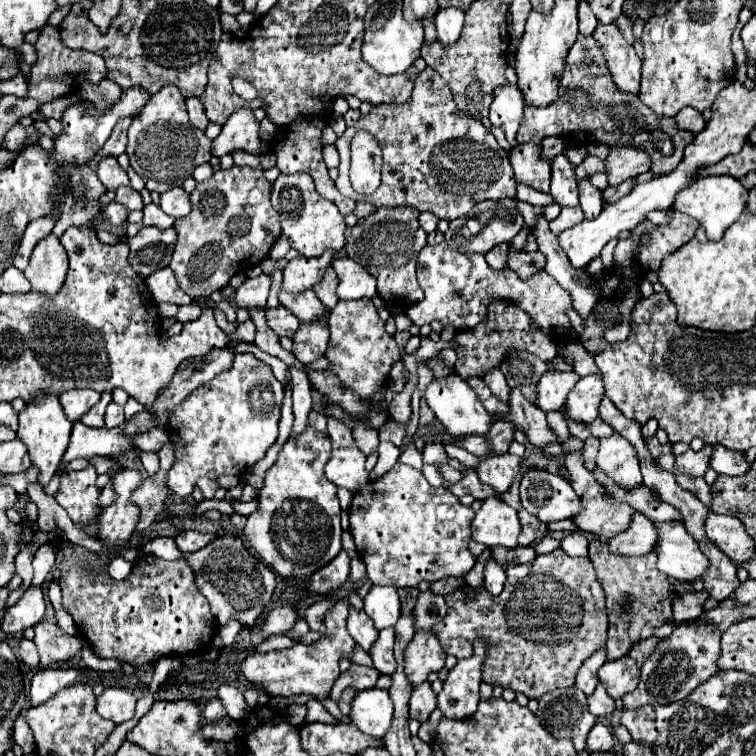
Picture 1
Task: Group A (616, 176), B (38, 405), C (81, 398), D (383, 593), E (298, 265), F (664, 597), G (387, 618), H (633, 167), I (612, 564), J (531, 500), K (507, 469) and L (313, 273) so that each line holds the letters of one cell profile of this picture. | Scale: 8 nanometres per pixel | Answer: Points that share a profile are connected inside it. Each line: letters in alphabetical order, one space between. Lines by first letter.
A H
B
C
D G
E L
F I
J
K

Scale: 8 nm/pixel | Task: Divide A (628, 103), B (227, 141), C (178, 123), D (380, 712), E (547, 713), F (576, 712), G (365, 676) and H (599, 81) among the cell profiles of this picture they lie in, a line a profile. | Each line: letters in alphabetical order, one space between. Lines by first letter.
A H
B
C
D
E F
G

